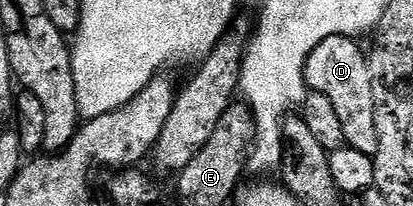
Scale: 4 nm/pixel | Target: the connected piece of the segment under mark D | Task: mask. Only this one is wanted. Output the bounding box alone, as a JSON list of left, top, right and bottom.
[303,35,377,157]

